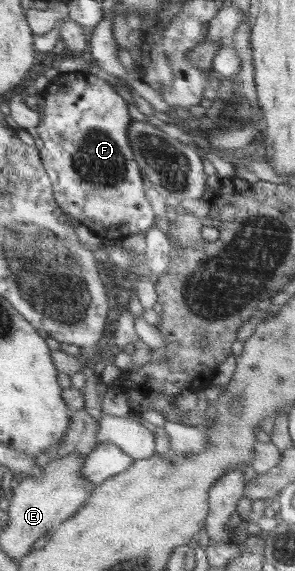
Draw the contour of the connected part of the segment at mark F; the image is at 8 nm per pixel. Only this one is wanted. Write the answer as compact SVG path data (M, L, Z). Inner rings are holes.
M80 71L59 74L39 93L39 98L44 117L33 132L39 142L42 166L51 180L53 197L60 210L87 226L103 241L118 242L119 239L150 229L155 224L156 216L145 197L146 183L128 143L128 126L132 117L124 97L108 81L88 71Z

